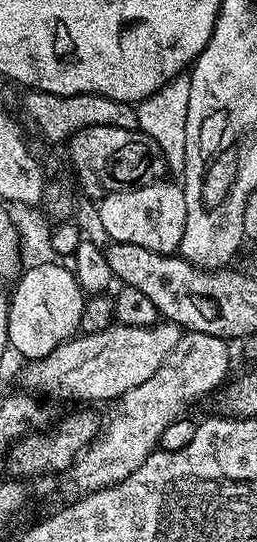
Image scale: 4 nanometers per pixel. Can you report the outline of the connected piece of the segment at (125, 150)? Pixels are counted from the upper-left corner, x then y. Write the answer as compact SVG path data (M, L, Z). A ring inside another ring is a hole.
M92 122L75 129L66 147L72 155L72 168L85 194L95 198L137 185L153 184L166 172L162 150L140 130L119 128L107 122Z

